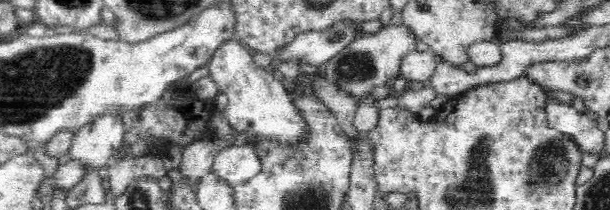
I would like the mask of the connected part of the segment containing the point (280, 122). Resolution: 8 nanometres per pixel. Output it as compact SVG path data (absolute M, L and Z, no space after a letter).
M233 38L223 40L213 50L207 66L209 76L216 83L218 91L227 95L229 99L229 104L223 111L227 116L229 131L237 131L237 133L248 131L259 135L261 139L277 139L283 143L295 143L304 134L305 123L297 116L291 95L283 89L279 79L253 62L253 52L243 41Z

